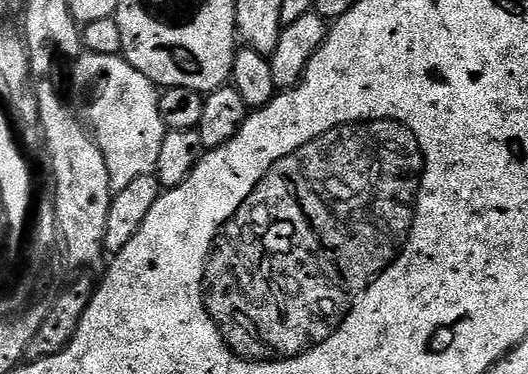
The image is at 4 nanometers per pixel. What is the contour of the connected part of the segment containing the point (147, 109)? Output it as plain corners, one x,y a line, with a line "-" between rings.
87,53
75,64
77,74
98,88
90,108
89,123
104,154
111,187
118,191
138,177
153,175
168,131
159,110
157,85
122,56

